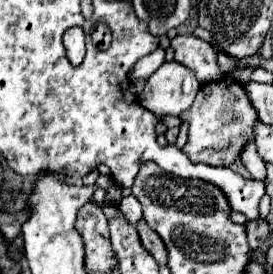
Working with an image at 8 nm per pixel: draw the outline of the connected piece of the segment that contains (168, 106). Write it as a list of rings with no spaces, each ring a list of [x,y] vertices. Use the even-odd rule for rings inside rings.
[[[165,61],[139,95],[139,103],[155,115],[179,115],[191,107],[201,83],[195,73],[177,61]]]

